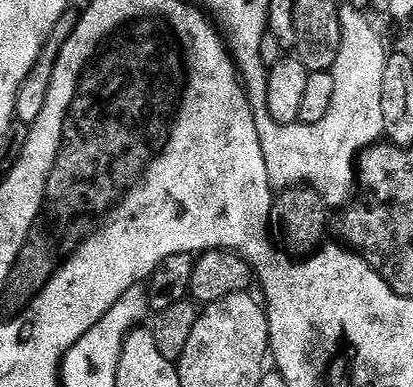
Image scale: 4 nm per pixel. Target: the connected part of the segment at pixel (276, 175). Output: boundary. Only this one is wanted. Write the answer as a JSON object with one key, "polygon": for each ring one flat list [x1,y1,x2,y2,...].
{"polygon":[[335,78,337,92,334,96,333,108,329,116,325,116,325,120,312,126,302,124,281,126,273,120,273,116,269,116,266,108,256,109,255,123,265,152,265,168,269,172,272,187,282,192,292,186,306,184,327,199,328,207,345,205,354,196,355,186,357,190,357,159,384,137,381,82,380,78]]}

